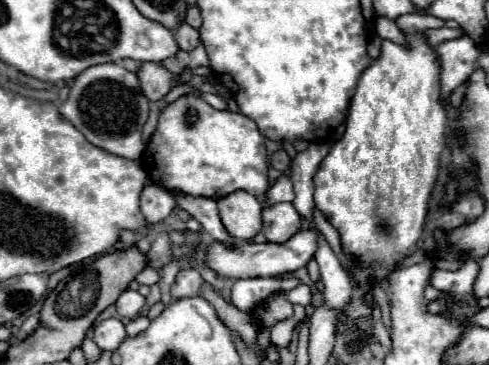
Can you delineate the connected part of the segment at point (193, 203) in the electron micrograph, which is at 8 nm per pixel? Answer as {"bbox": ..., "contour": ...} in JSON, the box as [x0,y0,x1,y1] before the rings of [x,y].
{"bbox":[173,194,235,242],"contour":[[[173,194],[177,200],[177,206],[187,210],[197,222],[201,222],[203,230],[219,242],[235,242],[235,238],[231,238],[225,230],[225,226],[221,224],[219,218],[219,210],[217,210],[217,202],[211,198],[183,198],[183,194]]]}

